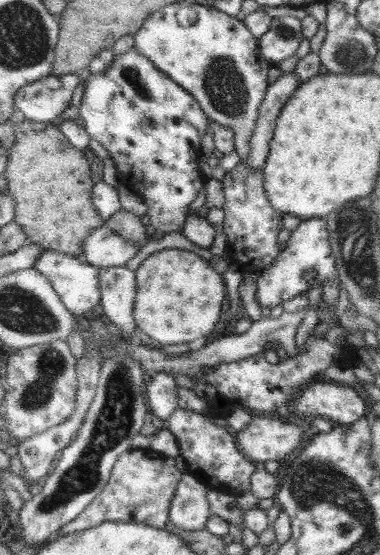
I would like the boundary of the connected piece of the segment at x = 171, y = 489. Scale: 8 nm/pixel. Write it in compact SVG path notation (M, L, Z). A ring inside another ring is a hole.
M151 447L125 451L117 461L106 491L72 523L62 528L58 536L86 531L107 522L150 524L164 529L171 522L172 503L186 473L176 465L176 458L166 457Z

